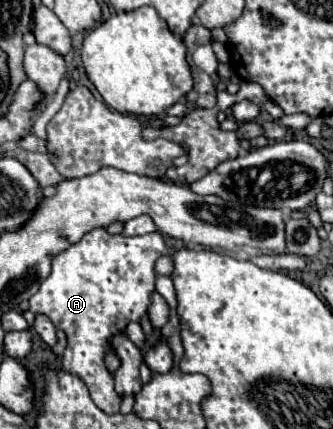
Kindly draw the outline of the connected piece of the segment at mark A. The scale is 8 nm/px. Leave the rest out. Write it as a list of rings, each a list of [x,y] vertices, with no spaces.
[[[96,227],[52,259],[50,275],[42,281],[38,293],[30,297],[30,311],[50,317],[66,335],[62,369],[86,383],[92,401],[104,413],[118,413],[122,403],[114,389],[114,377],[104,363],[106,353],[114,351],[112,339],[126,335],[130,321],[140,321],[148,315],[156,281],[154,265],[158,257],[168,253],[158,231],[128,237],[110,235],[104,227]]]

